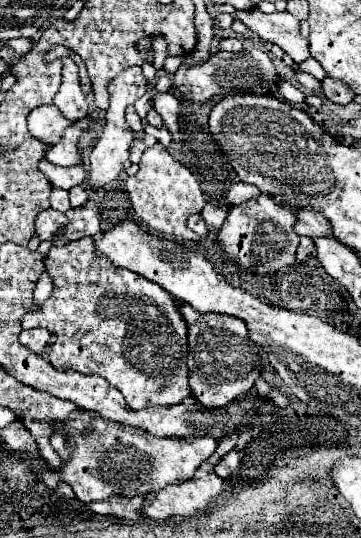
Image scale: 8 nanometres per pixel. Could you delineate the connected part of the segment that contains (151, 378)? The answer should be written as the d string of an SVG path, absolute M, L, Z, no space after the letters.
M83 237L65 247L51 247L45 267L53 277L53 293L35 313L23 315L23 325L45 327L57 335L57 343L49 349L49 363L63 371L73 369L83 375L99 375L119 389L131 409L179 405L191 397L187 367L187 325L177 311L175 299L161 287L155 293L133 293L133 279L125 277L125 269L113 267L109 259L97 257L95 239Z

